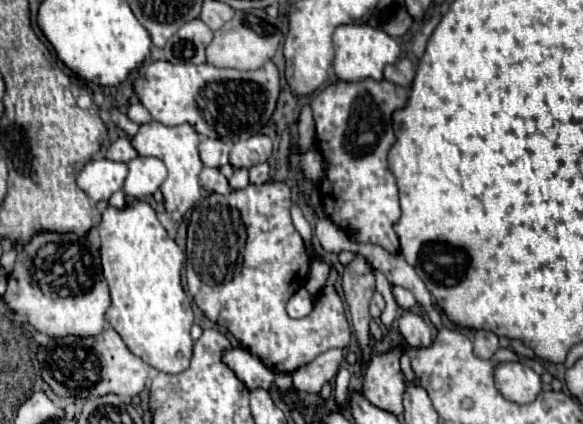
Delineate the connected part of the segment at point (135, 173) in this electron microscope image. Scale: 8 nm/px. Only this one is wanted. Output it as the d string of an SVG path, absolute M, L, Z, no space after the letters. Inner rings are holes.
M133 158L129 164L129 174L125 178L123 192L131 198L151 196L167 178L165 164L159 158Z

